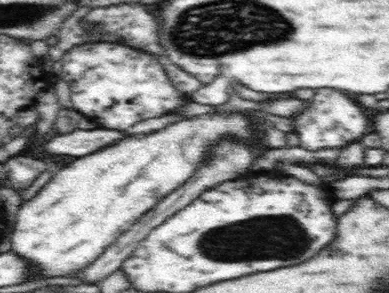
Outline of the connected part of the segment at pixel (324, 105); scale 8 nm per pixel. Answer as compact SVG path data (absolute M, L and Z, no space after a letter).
M320 89L314 99L310 99L310 109L304 111L304 115L296 117L296 129L300 137L300 147L306 149L322 149L322 147L342 147L348 141L358 141L370 129L366 115L360 111L348 96L334 89Z

